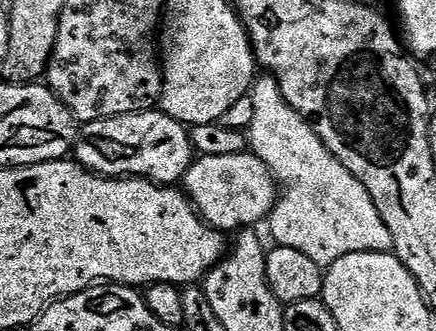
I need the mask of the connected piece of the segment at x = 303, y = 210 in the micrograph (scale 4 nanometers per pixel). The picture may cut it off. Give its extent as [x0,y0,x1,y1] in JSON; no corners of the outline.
[248,74,393,268]

